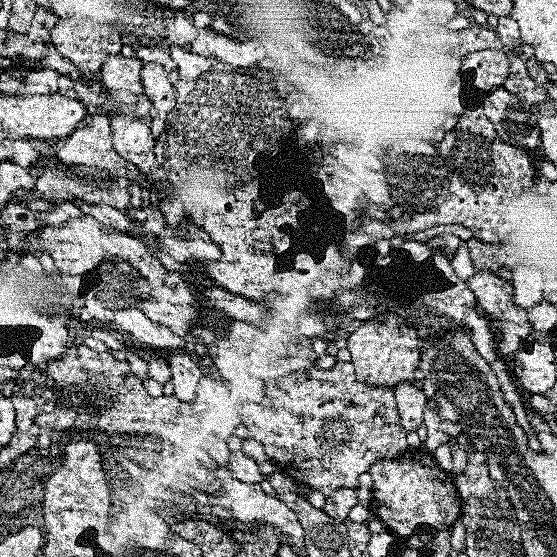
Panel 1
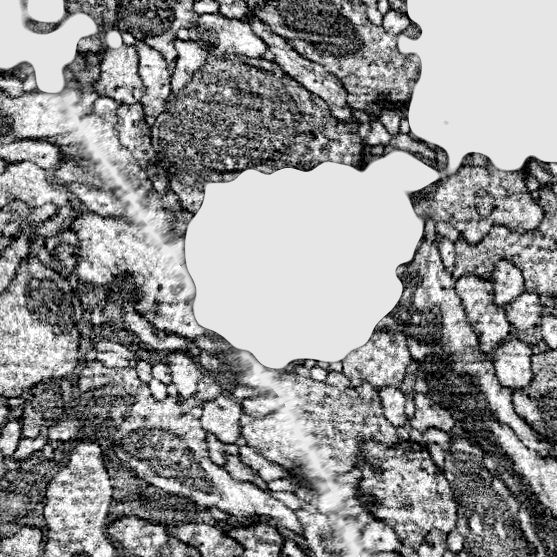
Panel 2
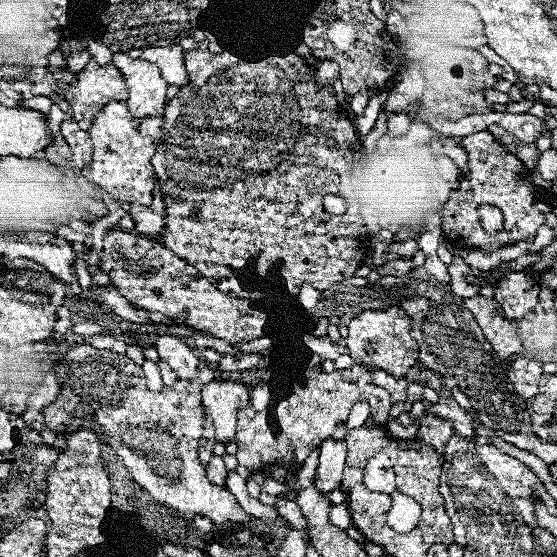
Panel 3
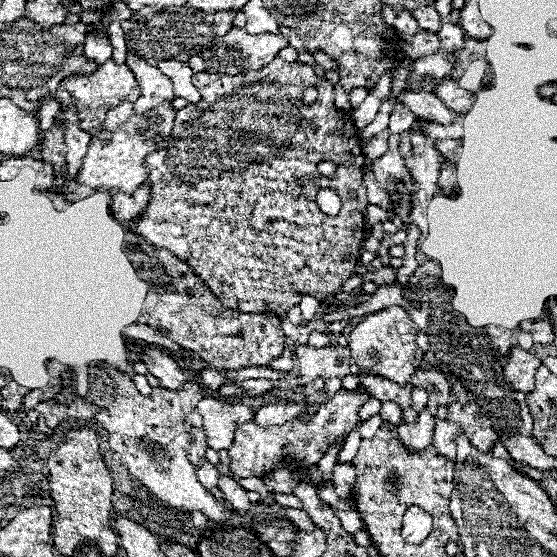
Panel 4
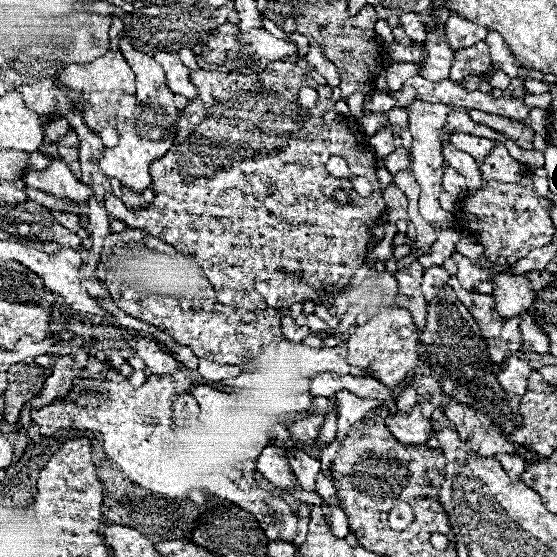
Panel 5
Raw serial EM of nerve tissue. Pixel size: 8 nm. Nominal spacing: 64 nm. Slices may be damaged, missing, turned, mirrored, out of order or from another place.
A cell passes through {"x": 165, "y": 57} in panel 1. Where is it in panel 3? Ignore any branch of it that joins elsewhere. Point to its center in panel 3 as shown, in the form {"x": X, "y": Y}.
{"x": 169, "y": 57}

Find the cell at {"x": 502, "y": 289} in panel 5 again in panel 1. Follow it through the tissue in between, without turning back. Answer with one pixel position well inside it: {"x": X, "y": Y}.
{"x": 527, "y": 281}

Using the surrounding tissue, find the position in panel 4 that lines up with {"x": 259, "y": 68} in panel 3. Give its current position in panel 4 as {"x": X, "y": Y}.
{"x": 260, "y": 83}

